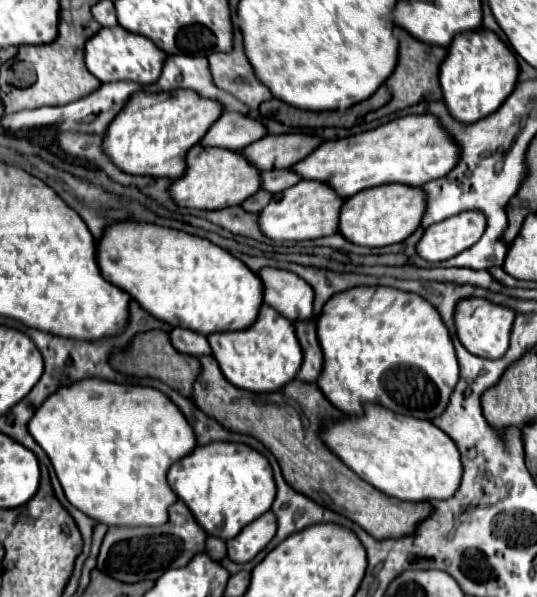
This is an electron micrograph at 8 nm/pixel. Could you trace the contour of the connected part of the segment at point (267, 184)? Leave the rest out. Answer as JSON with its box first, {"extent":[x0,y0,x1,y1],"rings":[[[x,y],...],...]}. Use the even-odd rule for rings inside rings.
{"extent":[260,169,300,193],"rings":[[[290,169],[288,171],[264,171],[260,177],[262,177],[262,189],[268,193],[280,193],[300,181],[300,177],[294,175]]]}

